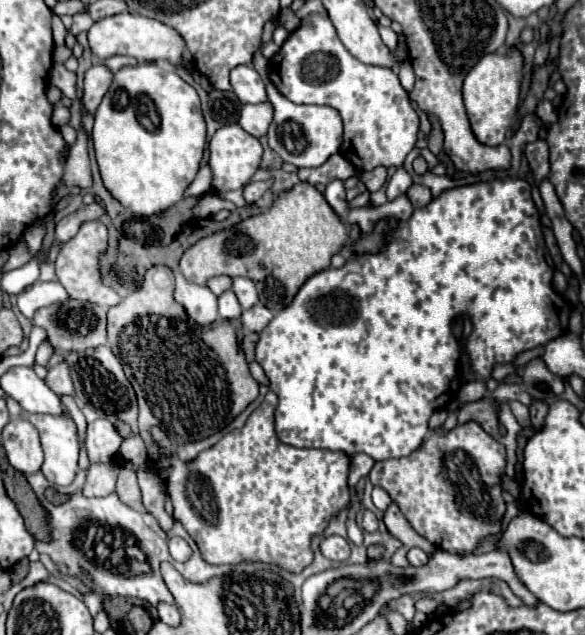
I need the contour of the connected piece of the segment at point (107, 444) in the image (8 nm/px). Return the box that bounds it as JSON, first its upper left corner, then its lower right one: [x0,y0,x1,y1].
[84,419,122,463]

